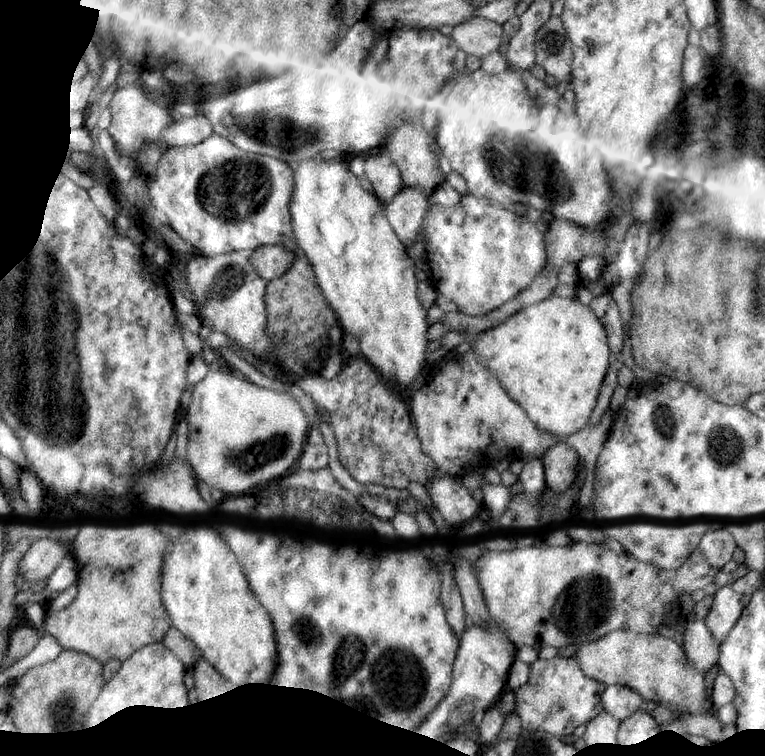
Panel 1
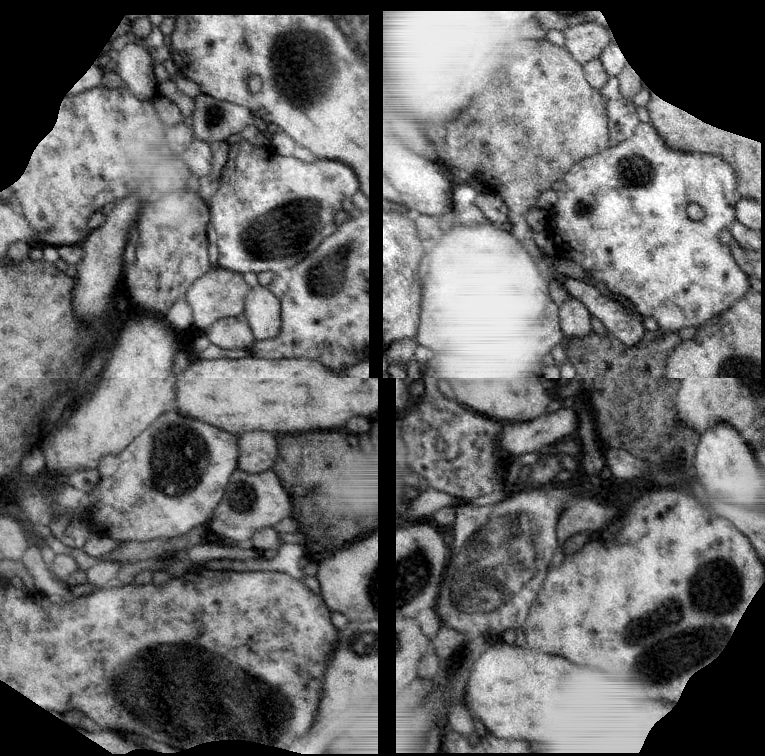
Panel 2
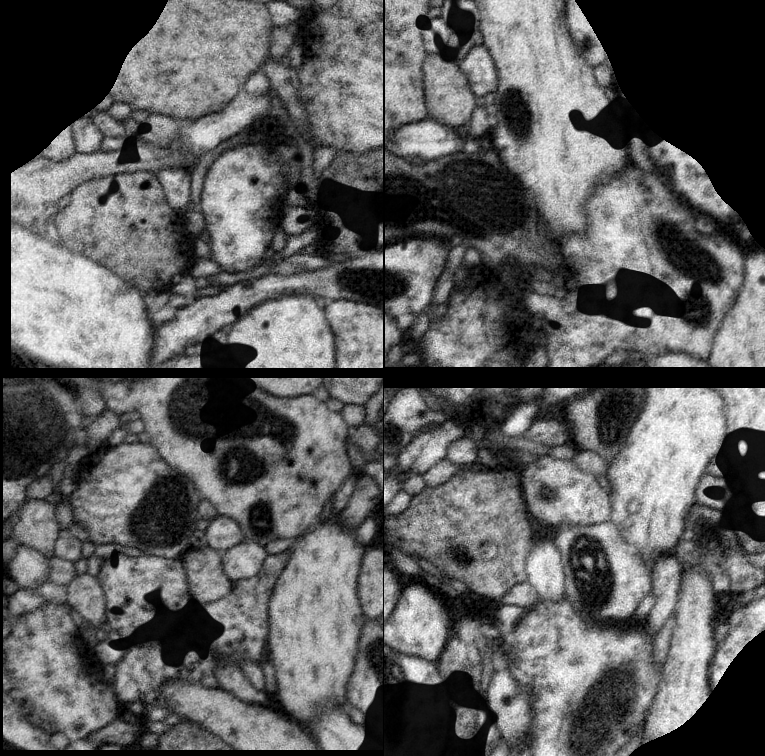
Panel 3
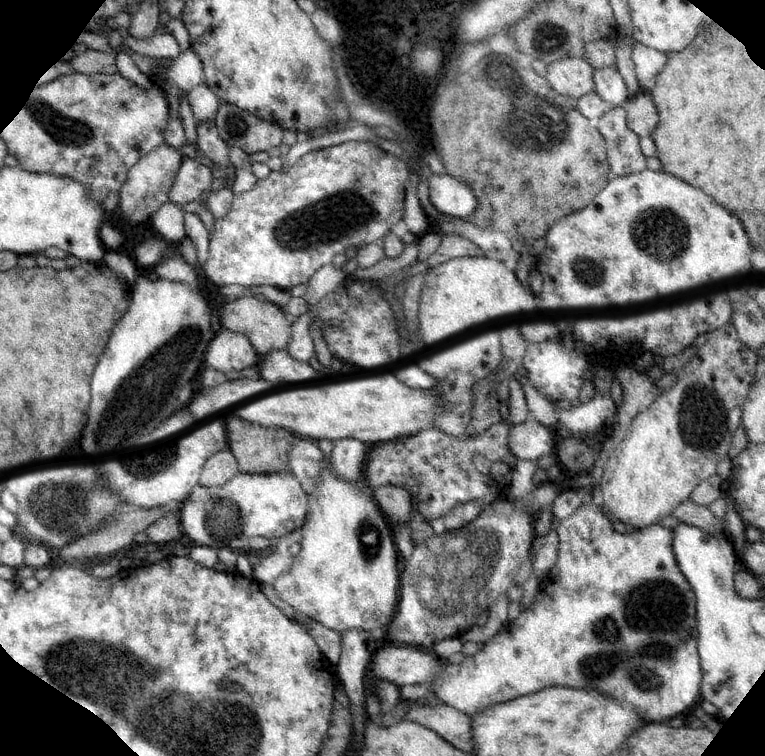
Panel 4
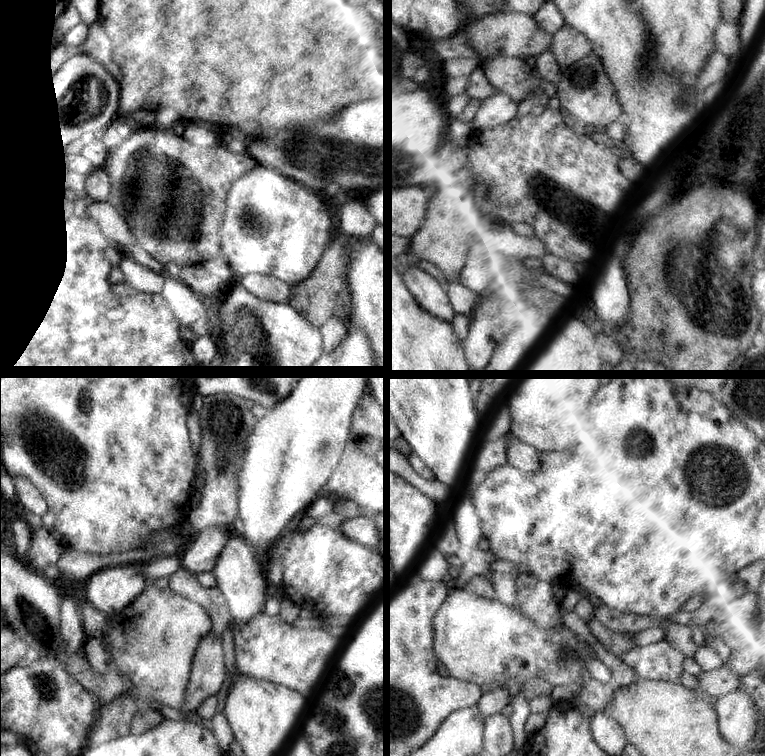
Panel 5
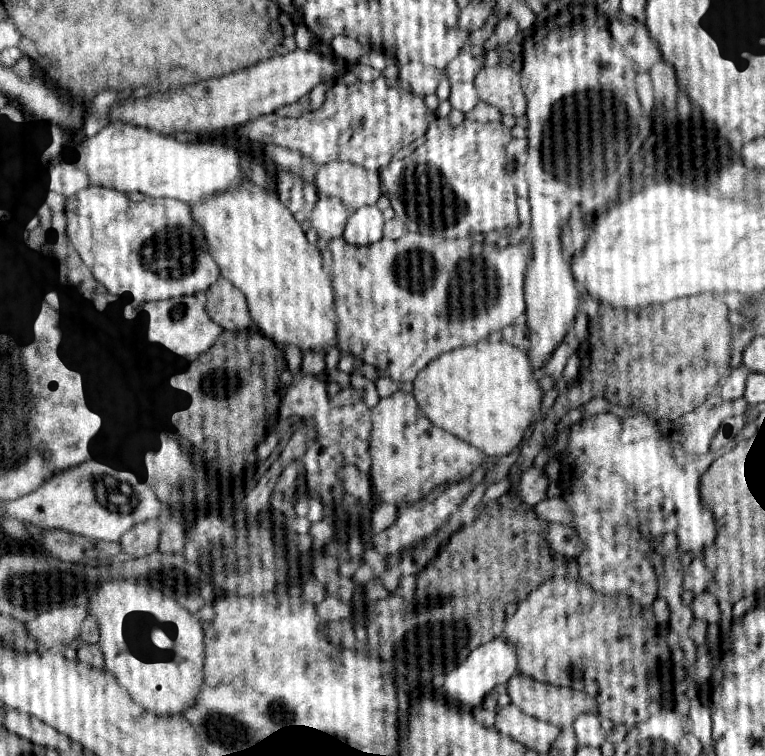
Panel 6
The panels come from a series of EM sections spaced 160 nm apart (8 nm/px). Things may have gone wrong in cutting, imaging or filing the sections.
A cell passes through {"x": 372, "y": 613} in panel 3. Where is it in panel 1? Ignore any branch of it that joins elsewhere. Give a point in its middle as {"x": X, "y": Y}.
{"x": 271, "y": 262}

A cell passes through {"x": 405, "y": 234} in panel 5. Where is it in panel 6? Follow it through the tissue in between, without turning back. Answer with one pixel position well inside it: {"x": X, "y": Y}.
{"x": 329, "y": 217}

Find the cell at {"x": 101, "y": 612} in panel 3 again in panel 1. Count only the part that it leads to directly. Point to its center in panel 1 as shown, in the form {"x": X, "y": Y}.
{"x": 477, "y": 36}

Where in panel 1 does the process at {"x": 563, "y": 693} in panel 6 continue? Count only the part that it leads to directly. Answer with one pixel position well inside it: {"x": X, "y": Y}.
{"x": 661, "y": 672}

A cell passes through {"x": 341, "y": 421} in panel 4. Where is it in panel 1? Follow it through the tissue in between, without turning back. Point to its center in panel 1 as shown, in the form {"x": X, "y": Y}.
{"x": 365, "y": 269}

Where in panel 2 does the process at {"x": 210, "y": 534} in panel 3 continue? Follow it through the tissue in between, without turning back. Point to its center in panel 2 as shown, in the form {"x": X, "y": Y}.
{"x": 262, "y": 308}

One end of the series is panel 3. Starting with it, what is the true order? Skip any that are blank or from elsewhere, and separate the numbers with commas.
3, 6, 2, 1, 4, 5

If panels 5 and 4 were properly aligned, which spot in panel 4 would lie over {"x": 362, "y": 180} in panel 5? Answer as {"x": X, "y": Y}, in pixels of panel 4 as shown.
{"x": 187, "y": 369}

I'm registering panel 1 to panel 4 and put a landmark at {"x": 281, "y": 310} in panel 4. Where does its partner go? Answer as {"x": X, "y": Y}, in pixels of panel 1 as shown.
{"x": 445, "y": 194}

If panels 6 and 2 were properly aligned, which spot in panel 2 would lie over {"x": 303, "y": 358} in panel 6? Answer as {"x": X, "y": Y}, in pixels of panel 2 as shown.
{"x": 342, "y": 411}

